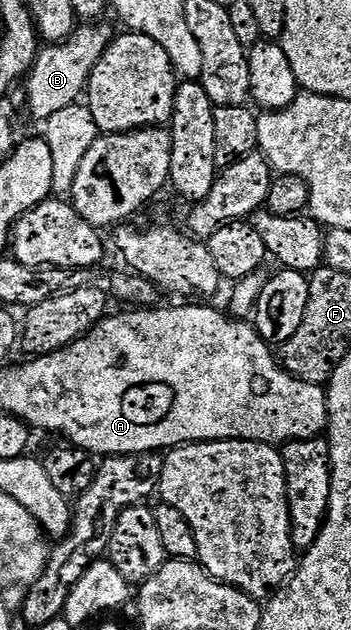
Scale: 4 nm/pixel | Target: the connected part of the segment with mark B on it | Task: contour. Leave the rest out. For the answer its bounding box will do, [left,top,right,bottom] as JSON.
[24,26,112,122]

